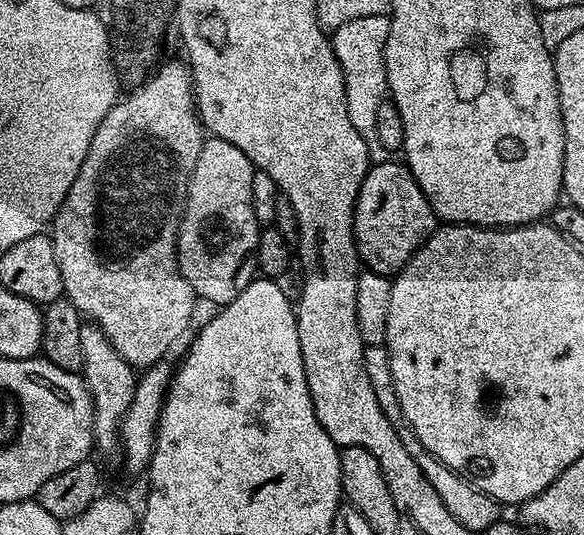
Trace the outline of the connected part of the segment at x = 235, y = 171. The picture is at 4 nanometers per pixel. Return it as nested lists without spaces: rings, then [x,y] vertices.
[[[205,138],[198,165],[188,182],[188,202],[180,221],[176,256],[182,277],[201,300],[215,305],[234,301],[257,274],[256,246],[261,226],[252,208],[252,163],[230,141]]]

